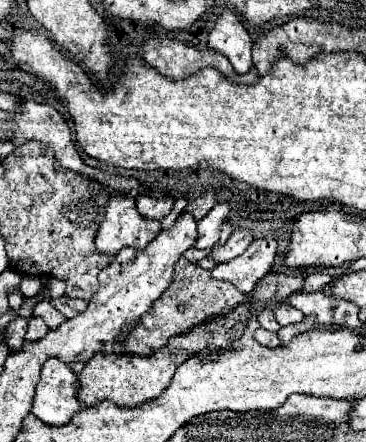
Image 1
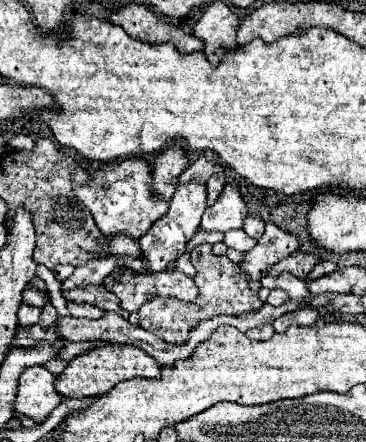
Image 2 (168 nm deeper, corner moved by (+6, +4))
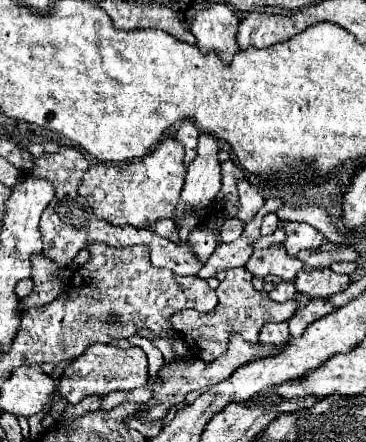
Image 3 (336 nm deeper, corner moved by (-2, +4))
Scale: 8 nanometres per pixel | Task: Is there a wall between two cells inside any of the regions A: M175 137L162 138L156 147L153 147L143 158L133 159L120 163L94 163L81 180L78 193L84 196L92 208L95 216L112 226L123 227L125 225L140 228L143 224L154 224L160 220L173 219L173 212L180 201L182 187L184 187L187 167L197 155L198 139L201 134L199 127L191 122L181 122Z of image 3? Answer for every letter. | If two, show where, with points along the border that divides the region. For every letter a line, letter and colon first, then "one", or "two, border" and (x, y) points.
A: two, border (175, 137), (174, 139), (183, 148), (182, 163), (186, 167)

